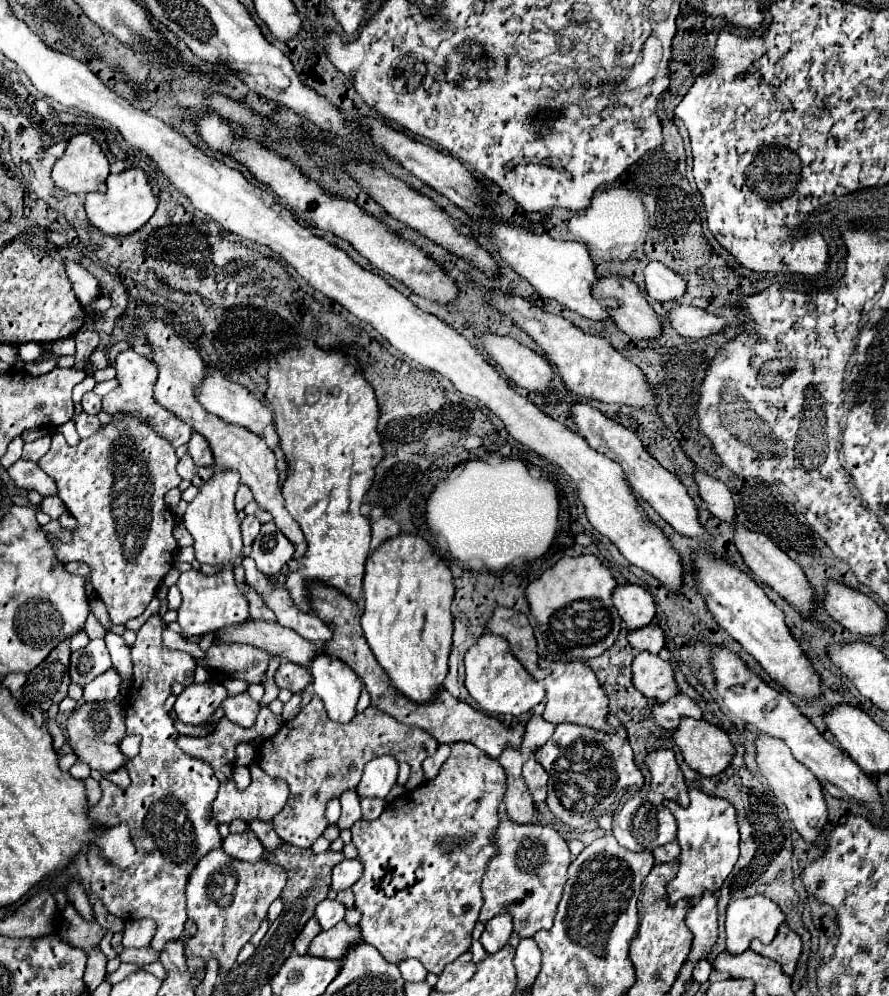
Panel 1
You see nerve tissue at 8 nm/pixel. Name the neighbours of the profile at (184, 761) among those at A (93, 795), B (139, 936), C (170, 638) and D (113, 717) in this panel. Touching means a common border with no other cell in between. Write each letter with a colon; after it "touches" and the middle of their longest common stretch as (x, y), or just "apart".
A: touches (100, 796)
B: touches (146, 918)
C: touches (175, 650)
D: touches (124, 718)

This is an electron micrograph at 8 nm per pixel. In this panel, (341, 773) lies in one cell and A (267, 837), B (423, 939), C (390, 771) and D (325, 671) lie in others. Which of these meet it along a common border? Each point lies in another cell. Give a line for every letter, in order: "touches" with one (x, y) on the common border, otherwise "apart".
A: touches (275, 831)
B: touches (416, 787)
C: touches (373, 759)
D: touches (328, 714)

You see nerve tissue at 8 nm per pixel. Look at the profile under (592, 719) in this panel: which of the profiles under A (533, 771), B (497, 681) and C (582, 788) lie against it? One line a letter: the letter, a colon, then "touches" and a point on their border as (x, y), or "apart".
A: apart
B: touches (544, 689)
C: touches (587, 726)

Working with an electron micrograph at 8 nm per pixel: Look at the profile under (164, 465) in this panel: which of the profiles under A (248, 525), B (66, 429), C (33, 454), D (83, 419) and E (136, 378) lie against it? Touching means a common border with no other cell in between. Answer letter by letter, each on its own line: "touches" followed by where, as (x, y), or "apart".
A: apart
B: touches (65, 439)
C: touches (48, 449)
D: touches (92, 434)
E: touches (148, 425)

